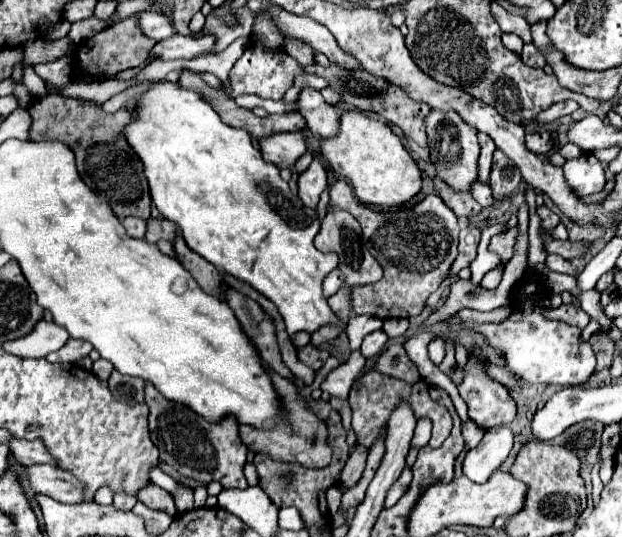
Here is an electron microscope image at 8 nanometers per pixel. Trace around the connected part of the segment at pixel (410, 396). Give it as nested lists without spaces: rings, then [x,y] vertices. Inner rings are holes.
[[[367,373],[365,377],[361,377],[361,381],[357,381],[349,393],[349,405],[353,411],[353,431],[357,435],[357,443],[363,447],[371,447],[381,435],[385,435],[387,431],[387,421],[389,421],[389,413],[393,413],[393,409],[397,409],[397,405],[405,401],[411,405],[413,413],[417,419],[431,419],[433,423],[433,433],[429,439],[431,447],[439,447],[451,433],[451,415],[445,407],[439,407],[433,403],[433,399],[429,397],[429,385],[425,381],[419,381],[415,385],[407,385],[403,381],[397,381],[393,377],[383,377],[381,373]]]

